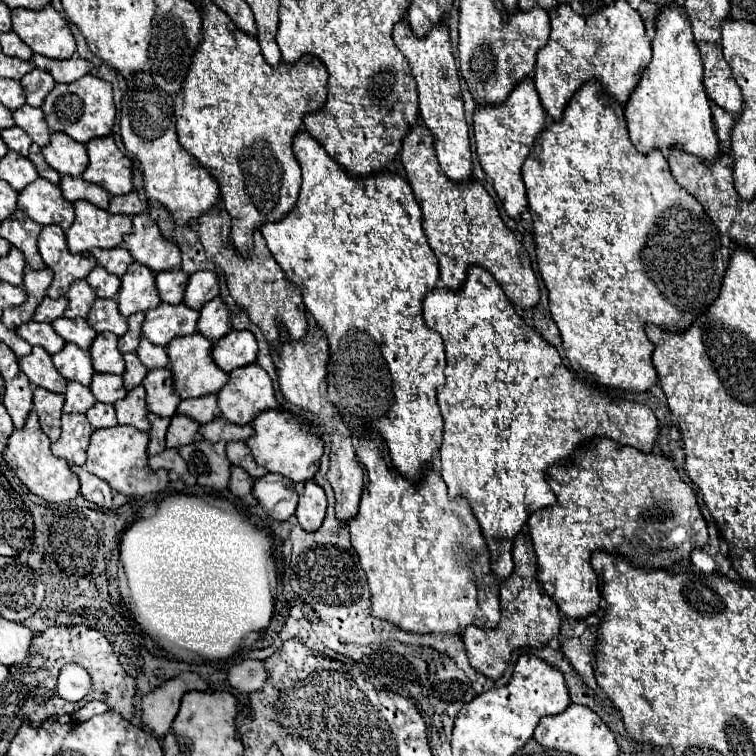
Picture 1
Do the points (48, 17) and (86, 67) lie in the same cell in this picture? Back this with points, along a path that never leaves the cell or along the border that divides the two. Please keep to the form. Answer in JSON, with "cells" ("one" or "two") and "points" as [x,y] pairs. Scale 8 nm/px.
{"cells":"two","points":[[34,53],[42,54],[43,56],[48,56],[49,58],[54,58],[57,60],[66,60],[77,56]]}

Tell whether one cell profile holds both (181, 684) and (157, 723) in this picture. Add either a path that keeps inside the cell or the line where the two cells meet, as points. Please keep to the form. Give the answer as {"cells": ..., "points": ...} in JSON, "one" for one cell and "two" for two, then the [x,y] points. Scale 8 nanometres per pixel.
{"cells":"one","points":[[164,702]]}

